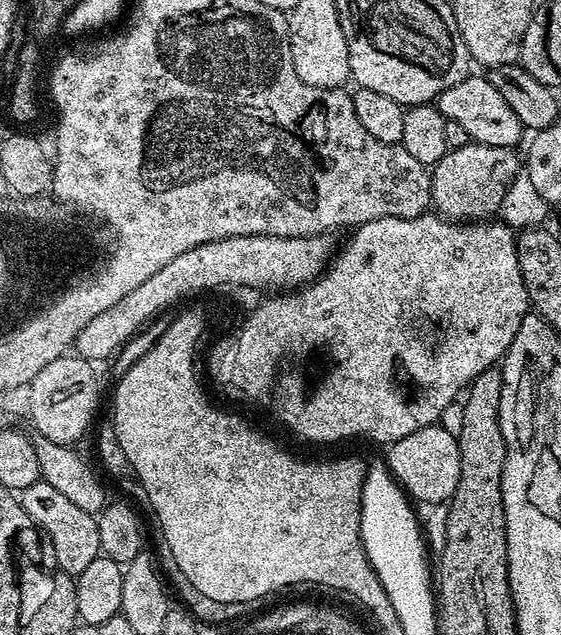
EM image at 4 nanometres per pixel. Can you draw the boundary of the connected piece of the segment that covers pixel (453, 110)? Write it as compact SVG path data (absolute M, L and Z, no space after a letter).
M467 75L460 83L448 87L448 91L441 93L436 102L438 110L446 117L446 120L460 123L460 127L468 131L471 142L514 149L517 141L524 136L524 130L516 111L512 111L504 95L500 95L496 87L492 87L489 76L474 76Z

